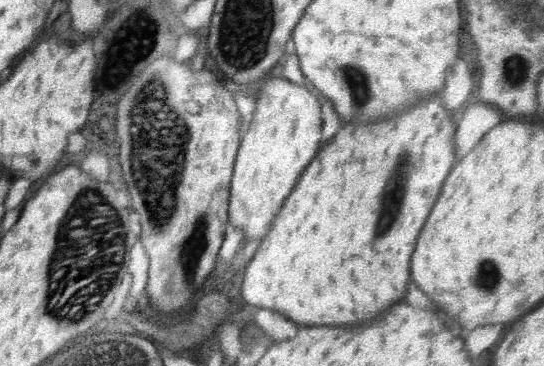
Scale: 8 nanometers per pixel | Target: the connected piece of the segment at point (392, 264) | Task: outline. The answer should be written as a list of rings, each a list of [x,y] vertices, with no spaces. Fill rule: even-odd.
[[[433,92],[429,98],[419,102],[417,106],[405,110],[399,116],[393,116],[389,120],[381,120],[375,124],[361,126],[361,123],[343,123],[339,127],[335,136],[333,136],[325,145],[321,145],[317,155],[309,161],[305,167],[305,172],[301,173],[297,185],[285,199],[281,209],[271,221],[271,229],[267,235],[260,240],[257,251],[253,259],[247,263],[241,288],[241,296],[244,298],[245,307],[256,309],[265,307],[266,309],[275,310],[285,316],[289,316],[295,322],[301,324],[363,324],[371,318],[375,318],[381,310],[389,308],[393,302],[405,296],[405,284],[409,276],[409,258],[413,254],[417,237],[433,209],[435,201],[441,194],[443,183],[452,168],[455,161],[455,132],[457,125],[453,121],[453,113],[445,109],[441,104],[441,92]]]

